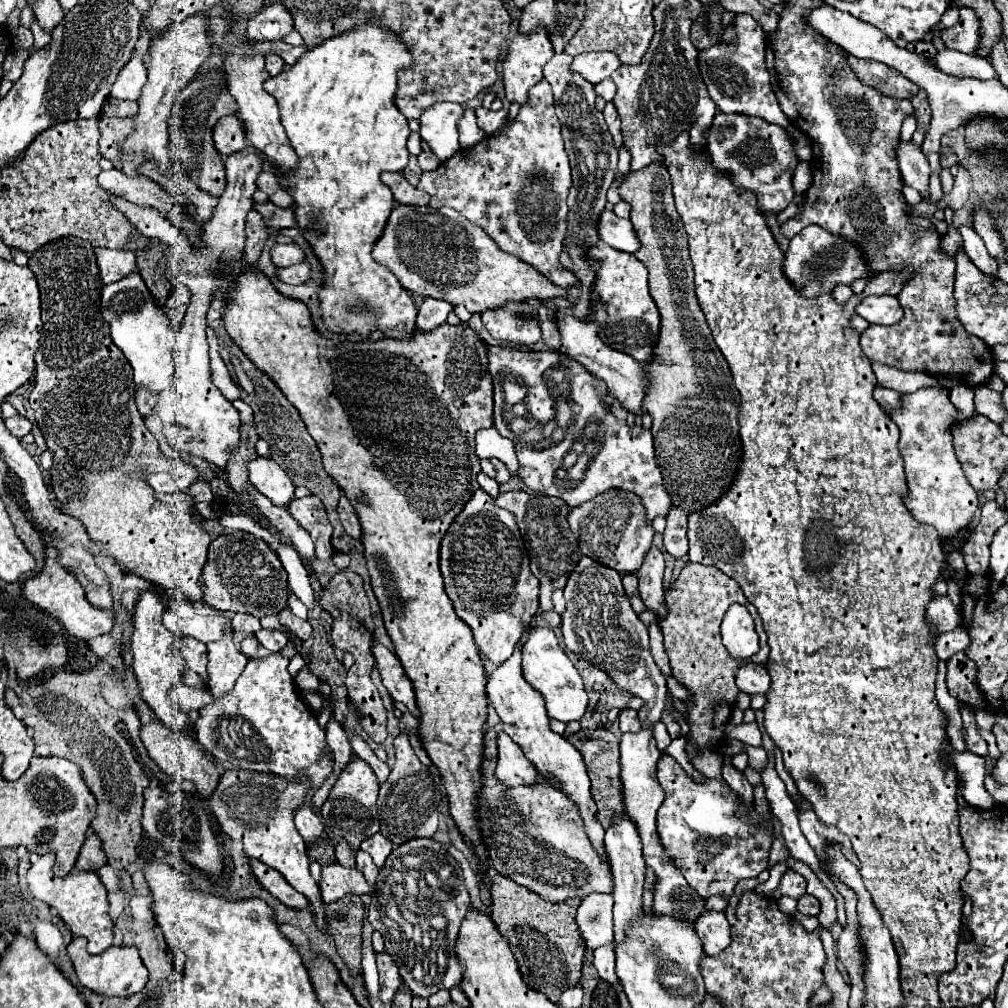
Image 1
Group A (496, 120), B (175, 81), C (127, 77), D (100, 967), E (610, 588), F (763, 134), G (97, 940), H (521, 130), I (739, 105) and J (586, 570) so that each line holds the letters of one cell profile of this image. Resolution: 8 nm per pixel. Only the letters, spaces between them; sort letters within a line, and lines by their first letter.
A
B
C
D
E J
F
G
H
I

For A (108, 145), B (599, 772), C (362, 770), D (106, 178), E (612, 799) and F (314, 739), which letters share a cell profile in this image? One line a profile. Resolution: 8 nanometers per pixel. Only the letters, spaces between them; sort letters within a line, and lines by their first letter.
A
B E
C
D
F

